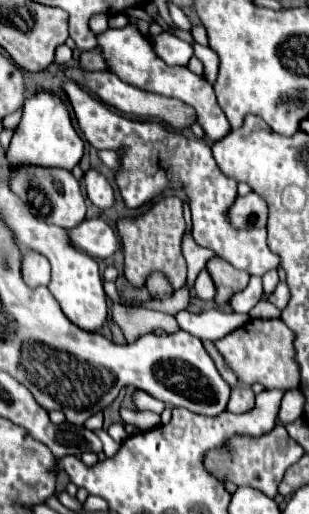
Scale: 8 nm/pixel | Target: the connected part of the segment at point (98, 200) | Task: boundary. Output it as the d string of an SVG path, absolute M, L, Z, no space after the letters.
M96 169L86 171L86 189L88 189L90 201L98 209L110 209L114 205L114 189L106 181L106 177L100 175Z

